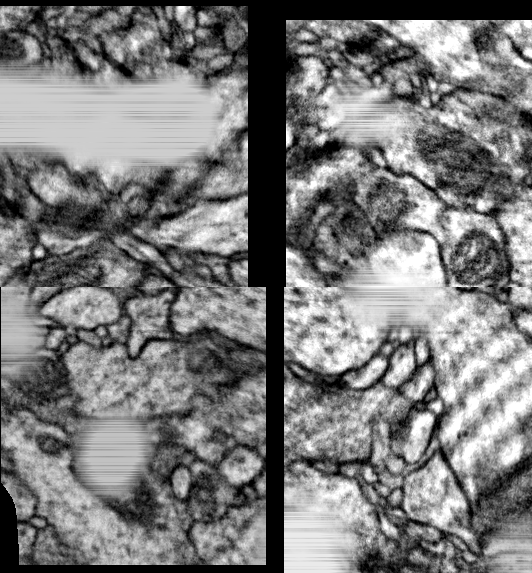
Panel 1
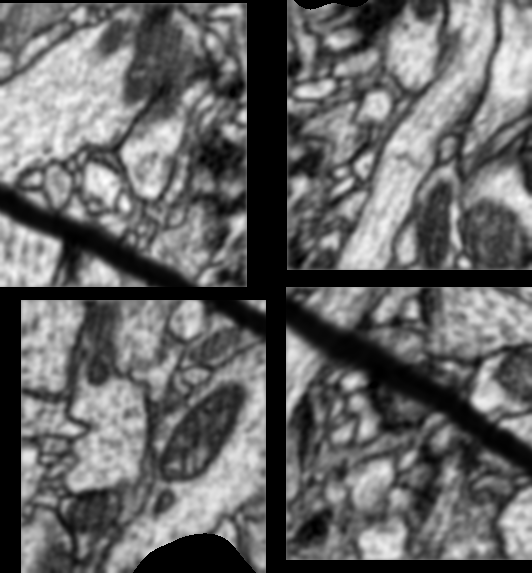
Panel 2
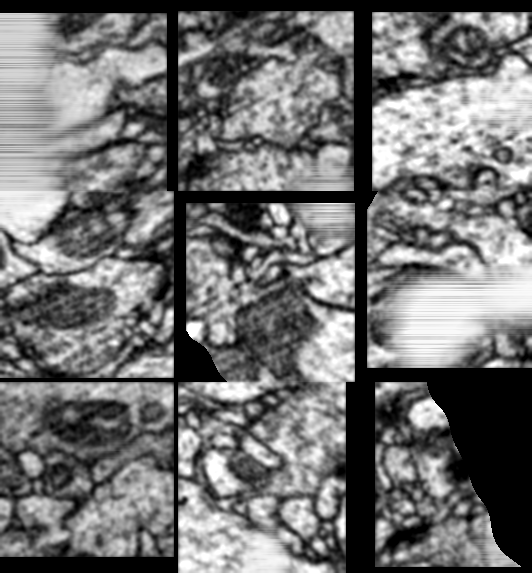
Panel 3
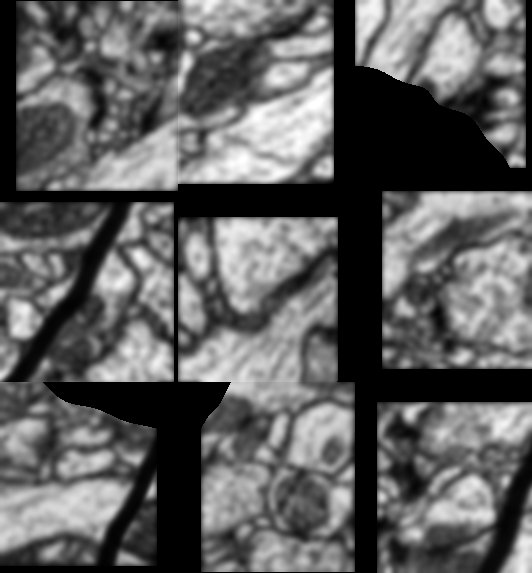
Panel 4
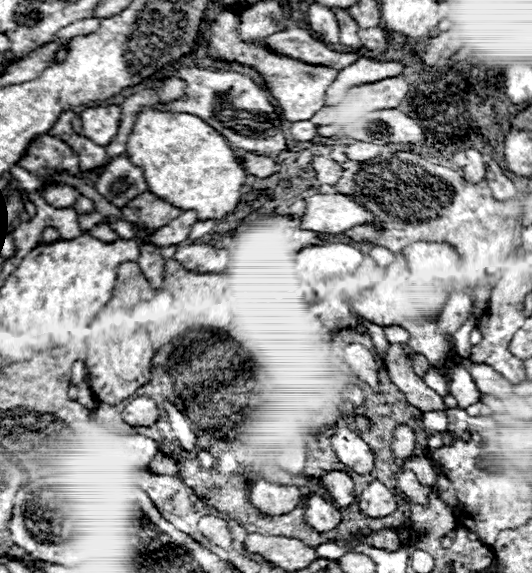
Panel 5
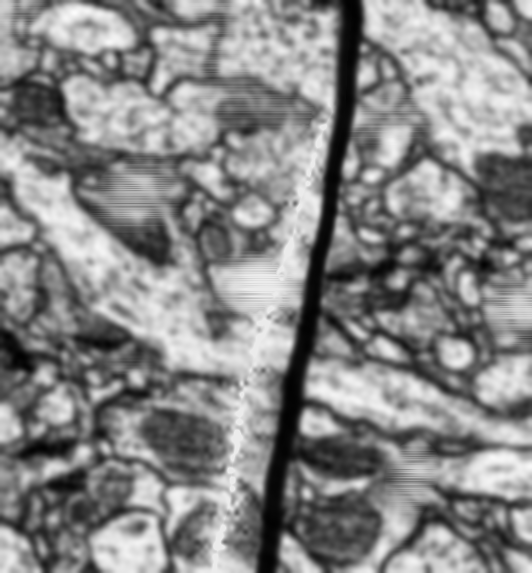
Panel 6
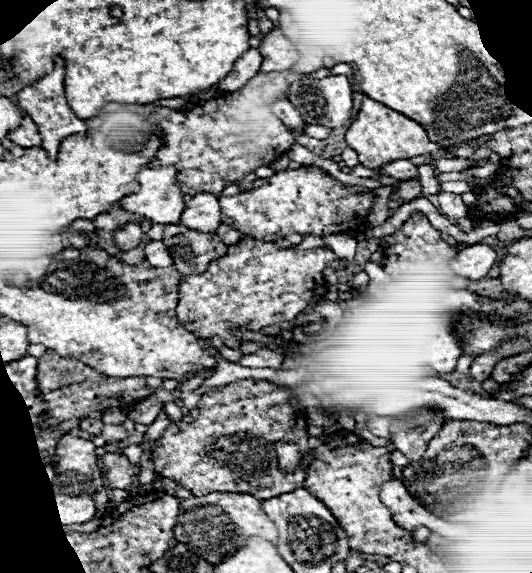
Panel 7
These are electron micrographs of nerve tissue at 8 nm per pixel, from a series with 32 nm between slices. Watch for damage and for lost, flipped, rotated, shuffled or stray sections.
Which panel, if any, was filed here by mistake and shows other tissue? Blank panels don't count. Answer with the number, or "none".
5

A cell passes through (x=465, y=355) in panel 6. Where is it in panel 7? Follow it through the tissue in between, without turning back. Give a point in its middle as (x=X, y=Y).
(x=474, y=263)

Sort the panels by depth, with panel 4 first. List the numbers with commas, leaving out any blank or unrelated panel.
4, 2, 6, 1, 3, 7

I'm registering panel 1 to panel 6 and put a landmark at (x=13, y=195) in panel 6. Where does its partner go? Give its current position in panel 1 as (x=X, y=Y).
(x=13, y=474)

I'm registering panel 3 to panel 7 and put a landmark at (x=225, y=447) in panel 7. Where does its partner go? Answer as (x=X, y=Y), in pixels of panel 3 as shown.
(x=88, y=308)

